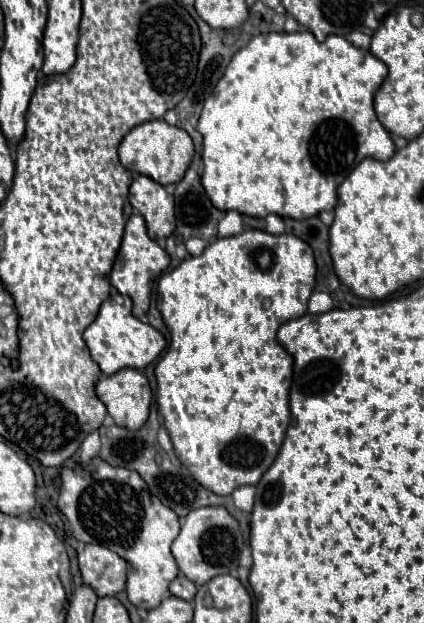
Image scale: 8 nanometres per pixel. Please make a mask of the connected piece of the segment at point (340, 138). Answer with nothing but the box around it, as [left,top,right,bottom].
[198,31,394,219]

